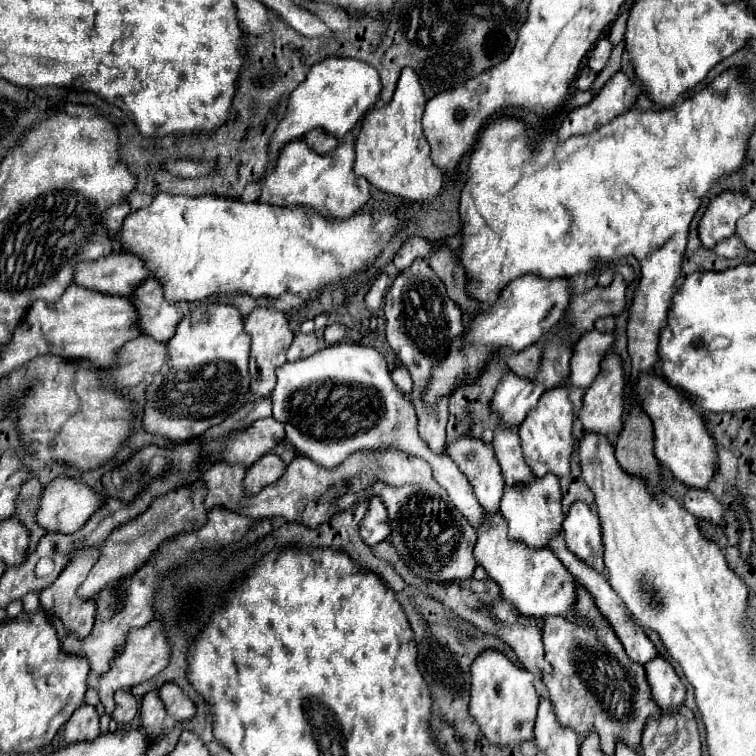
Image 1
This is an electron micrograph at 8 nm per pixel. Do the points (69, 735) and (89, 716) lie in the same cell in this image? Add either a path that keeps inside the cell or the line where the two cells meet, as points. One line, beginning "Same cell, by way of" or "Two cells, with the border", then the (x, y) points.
Same cell, by way of (75, 721)

